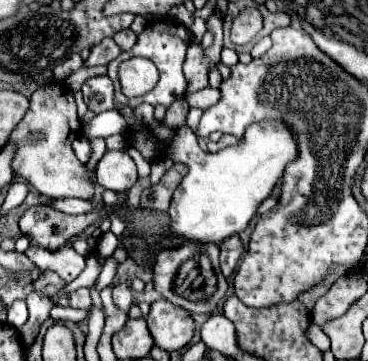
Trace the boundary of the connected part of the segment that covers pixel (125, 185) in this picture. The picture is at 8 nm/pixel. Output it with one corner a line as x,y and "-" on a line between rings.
107,151
95,167
97,183
115,193
127,193
137,181
135,161
127,151

